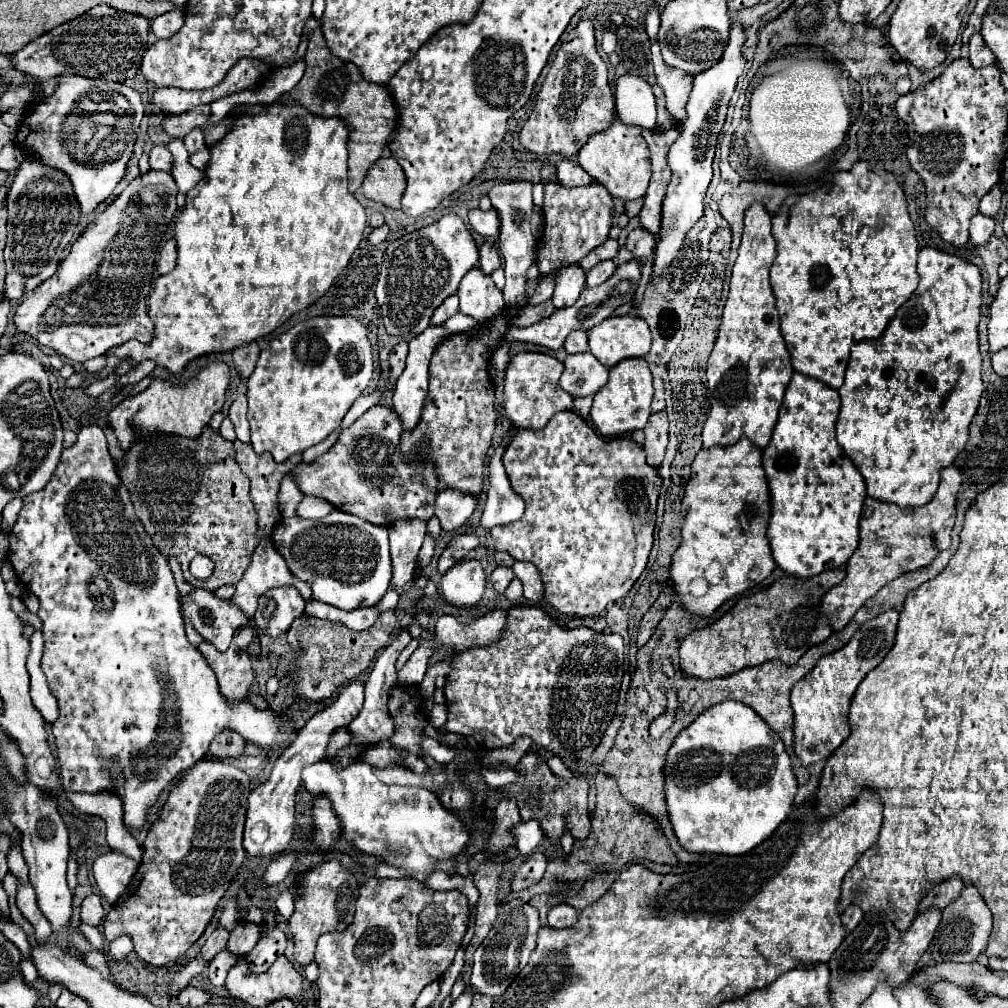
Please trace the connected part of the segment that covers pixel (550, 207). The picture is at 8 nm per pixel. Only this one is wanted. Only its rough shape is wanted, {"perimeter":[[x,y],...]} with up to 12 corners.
{"perimeter":[[546,182],[542,276],[608,240],[612,196],[602,184]]}

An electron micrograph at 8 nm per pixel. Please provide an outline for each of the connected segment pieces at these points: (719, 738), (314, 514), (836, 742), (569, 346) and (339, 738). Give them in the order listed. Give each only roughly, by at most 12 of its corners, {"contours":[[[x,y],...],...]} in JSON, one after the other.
{"contours":[[[726,700],[684,728],[664,798],[688,852],[740,856],[792,808],[784,742]],[[304,496],[298,516],[324,518],[334,506],[322,498]],[[898,612],[864,622],[792,688],[794,752],[826,760],[848,706],[894,646]],[[572,332],[564,342],[568,354],[588,352],[586,332]],[[348,726],[336,728],[326,746],[326,760],[352,746]]]}

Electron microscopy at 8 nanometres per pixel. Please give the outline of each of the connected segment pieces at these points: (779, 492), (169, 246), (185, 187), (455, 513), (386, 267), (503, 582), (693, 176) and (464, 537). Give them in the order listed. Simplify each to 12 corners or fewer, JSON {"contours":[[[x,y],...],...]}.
{"contours":[[[794,374],[762,466],[794,578],[858,548],[866,484],[838,392]],[[168,240],[158,256],[158,272],[168,274],[176,266],[176,240]],[[182,140],[168,144],[174,156],[170,174],[182,194],[200,180],[202,170],[188,162]],[[444,488],[434,514],[442,530],[460,528],[476,508],[476,498]],[[456,214],[390,242],[376,282],[388,334],[430,326],[478,266]],[[498,566],[490,576],[490,584],[504,594],[512,578],[512,568]],[[744,26],[694,74],[668,152],[652,286],[704,216],[728,102],[746,68]],[[460,534],[450,540],[438,558],[444,574],[478,546],[478,536]]]}

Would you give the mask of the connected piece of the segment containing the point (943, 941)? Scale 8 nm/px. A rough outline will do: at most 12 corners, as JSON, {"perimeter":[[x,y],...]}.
{"perimeter":[[974,884],[944,908],[936,962],[974,962],[992,914]]}

